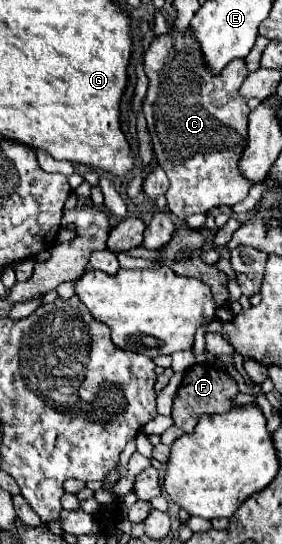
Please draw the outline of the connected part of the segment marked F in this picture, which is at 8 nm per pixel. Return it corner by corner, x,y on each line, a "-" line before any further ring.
193,364
185,374
183,382
177,388
177,394
173,398
173,422
183,432
191,434
195,424
199,422
199,416
205,414
217,414
217,412
229,412
235,408
233,398
239,394
237,382
223,370
219,370
215,364

